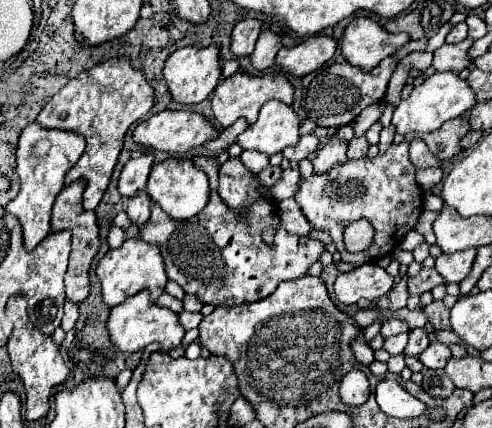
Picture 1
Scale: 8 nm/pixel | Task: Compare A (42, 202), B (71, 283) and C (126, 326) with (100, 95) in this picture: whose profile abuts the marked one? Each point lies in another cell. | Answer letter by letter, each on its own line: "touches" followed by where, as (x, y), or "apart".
A: touches (73, 133)
B: touches (82, 193)
C: apart

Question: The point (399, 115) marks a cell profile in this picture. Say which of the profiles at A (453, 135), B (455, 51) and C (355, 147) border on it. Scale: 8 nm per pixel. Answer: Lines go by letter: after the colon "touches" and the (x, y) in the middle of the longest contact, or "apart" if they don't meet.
A: touches (440, 127)
B: touches (447, 71)
C: apart

